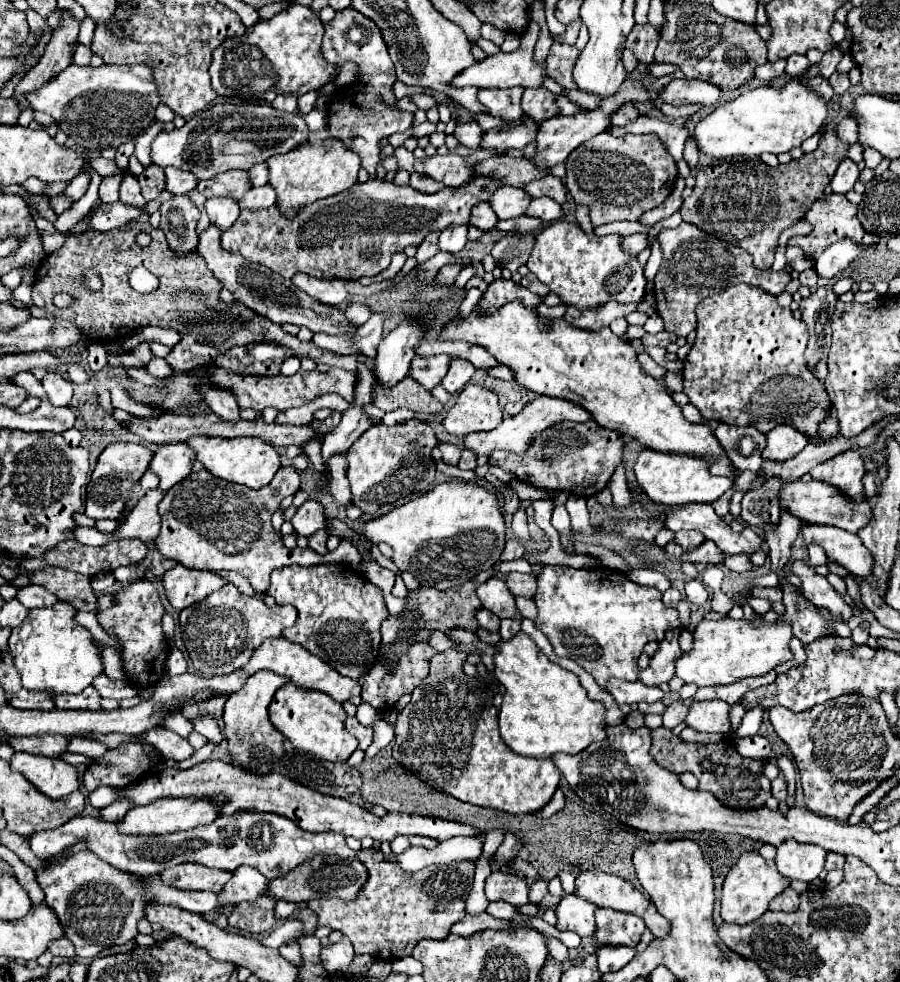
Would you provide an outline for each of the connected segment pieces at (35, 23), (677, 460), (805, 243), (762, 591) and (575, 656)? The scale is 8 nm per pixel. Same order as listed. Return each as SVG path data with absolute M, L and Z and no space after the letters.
M31 7L25 13L27 13L27 23L29 23L29 27L31 27L33 33L41 35L43 31L47 31L47 21L41 15L35 15L35 11L31 11Z
M643 451L635 463L635 477L639 487L649 495L651 501L661 505L681 505L681 503L713 503L727 489L733 487L739 471L733 477L717 477L707 471L711 463L707 459L691 459L691 455L659 455L659 451Z
M837 193L825 195L823 199L819 199L819 201L813 203L813 207L807 211L807 215L803 219L809 221L815 227L813 233L807 235L807 237L793 237L793 239L789 239L789 245L803 247L803 251L805 251L807 257L823 253L825 247L829 247L831 243L841 241L841 239L851 239L851 241L855 241L859 245L877 245L879 243L877 235L871 235L869 231L863 231L863 225L857 219L857 205L849 203L845 195L837 195Z
M755 587L753 597L765 597L769 601L781 601L779 587Z
M563 565L543 567L543 571L537 579L535 605L539 609L535 627L539 631L543 631L543 635L553 645L555 653L559 657L569 657L575 663L579 663L581 667L585 667L585 671L591 673L601 687L607 683L609 677L637 681L639 679L637 659L643 653L645 643L661 641L665 637L667 629L681 627L677 609L663 605L661 591L657 591L653 587L641 587L641 585L629 581L623 573L613 571L609 567L593 567L593 569L571 569L571 567L563 567Z

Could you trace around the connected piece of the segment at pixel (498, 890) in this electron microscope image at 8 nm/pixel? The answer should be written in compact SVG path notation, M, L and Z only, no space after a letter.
M493 871L485 881L485 895L489 901L507 901L515 907L527 903L527 881L513 873Z

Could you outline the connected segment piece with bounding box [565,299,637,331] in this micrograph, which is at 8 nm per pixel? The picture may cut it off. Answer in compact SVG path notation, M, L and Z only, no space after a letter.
M611 299L609 303L605 303L603 307L597 307L597 309L579 311L575 307L569 307L567 313L565 313L565 321L571 323L573 327L579 327L579 329L599 331L599 329L607 327L613 319L625 317L635 309L637 309L637 303L625 303L623 305L623 303L617 303L617 301Z

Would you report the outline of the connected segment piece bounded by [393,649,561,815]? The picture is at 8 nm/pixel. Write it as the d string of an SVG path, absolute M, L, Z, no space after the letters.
M457 649L431 659L429 675L397 717L393 757L431 787L459 801L513 815L535 813L551 801L561 773L551 759L523 757L503 743L493 695L481 681L463 673L465 659L467 653Z

